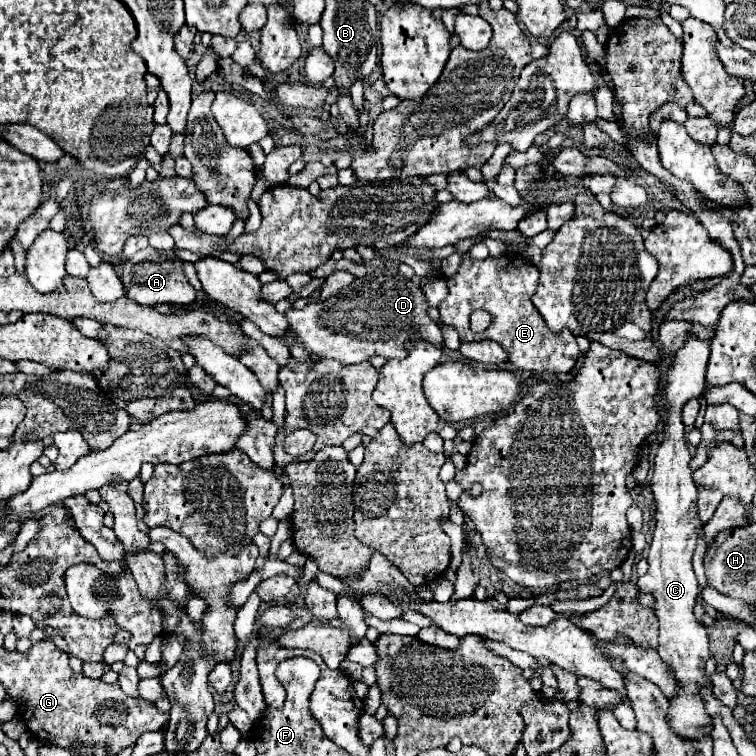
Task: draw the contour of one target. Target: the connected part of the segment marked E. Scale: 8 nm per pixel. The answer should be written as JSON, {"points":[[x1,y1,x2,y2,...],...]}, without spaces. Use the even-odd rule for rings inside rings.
{"points":[[464,253,458,271,450,279,446,279,446,283,448,297,438,305,438,323,454,327,460,333,462,343,476,341,480,337,492,339,508,351,510,363,514,363,518,369,534,373,568,373,576,365,580,355,576,337,570,331,552,333,530,301,538,287,538,269,522,255,502,253,498,257,490,255,484,261,474,261,468,253],[476,309,484,309,492,315,490,327,480,335,470,331,470,313]]}

